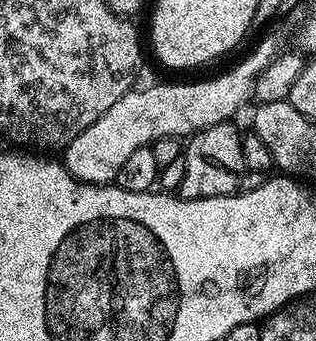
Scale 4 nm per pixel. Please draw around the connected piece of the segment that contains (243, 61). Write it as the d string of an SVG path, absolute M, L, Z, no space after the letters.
M263 37L259 41L259 46L248 57L241 58L232 69L227 69L224 73L209 78L208 81L175 81L172 85L147 85L144 89L131 88L125 95L121 95L121 99L117 99L117 103L113 103L113 107L109 107L109 111L105 111L105 115L101 115L101 119L97 119L97 123L85 127L85 131L81 131L77 139L67 144L67 148L61 153L63 164L79 182L84 181L90 185L114 182L121 163L125 163L125 159L129 159L129 155L132 151L137 151L137 147L152 145L162 137L187 139L193 133L199 133L222 121L235 119L235 116L246 107L247 100L252 100L256 81L263 76L272 59L278 57L280 52L281 46L277 38Z

